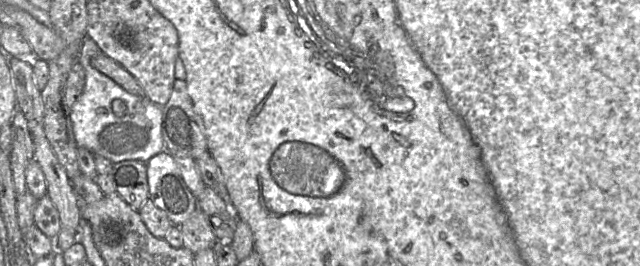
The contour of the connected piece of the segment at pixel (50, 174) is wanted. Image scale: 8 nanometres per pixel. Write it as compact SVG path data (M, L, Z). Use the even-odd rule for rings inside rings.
M28 122L28 127L34 143L34 160L44 173L47 194L59 212L62 228L77 232L81 219L81 203L72 183L59 163L44 128L35 122Z

